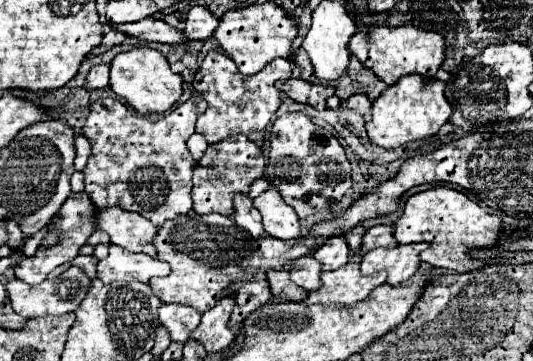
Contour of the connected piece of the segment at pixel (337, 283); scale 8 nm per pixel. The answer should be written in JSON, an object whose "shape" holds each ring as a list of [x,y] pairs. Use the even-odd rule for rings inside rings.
{"shape":[[[348,262],[336,272],[322,272],[320,274],[322,286],[318,290],[310,290],[308,298],[296,304],[338,304],[338,306],[354,306],[362,302],[376,286],[384,284],[384,274],[360,274],[358,262]]]}

